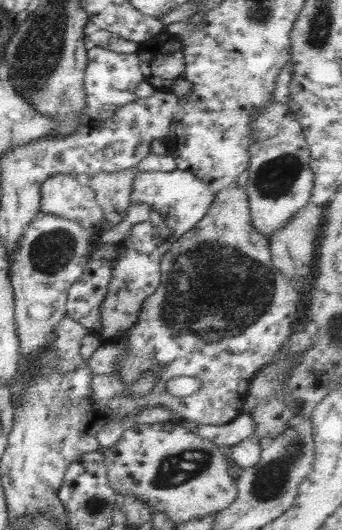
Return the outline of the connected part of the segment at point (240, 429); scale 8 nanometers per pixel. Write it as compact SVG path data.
M239 414L225 425L199 425L197 432L203 439L229 448L254 435L255 422L250 414Z

